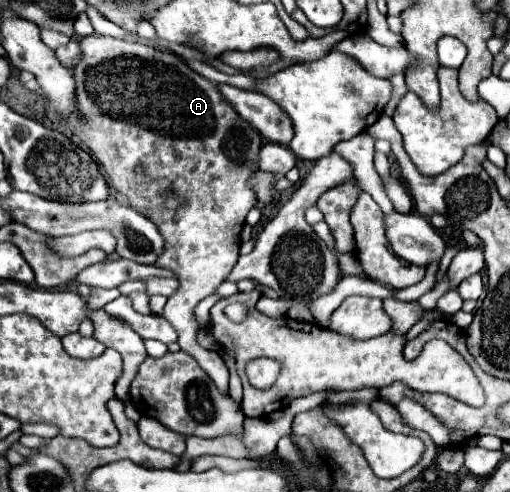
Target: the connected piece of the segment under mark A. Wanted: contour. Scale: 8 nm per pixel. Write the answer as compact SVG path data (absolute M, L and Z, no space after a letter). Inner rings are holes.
M100 34L80 38L80 48L82 58L74 66L76 112L80 120L72 122L70 128L84 140L94 160L100 164L108 184L130 204L132 210L156 222L164 238L164 250L156 260L156 268L170 270L180 282L180 290L168 298L162 316L176 328L180 348L188 352L214 380L218 390L226 394L228 368L218 352L206 350L196 342L200 326L196 322L194 308L200 300L216 292L238 262L244 218L256 206L256 194L248 186L248 180L256 172L254 162L262 146L262 136L218 94L216 84L192 72L170 52ZM168 190L172 190L172 194L180 194L180 198L188 198L188 202L180 206L180 210L168 210L168 206L164 206L164 194L168 194Z

